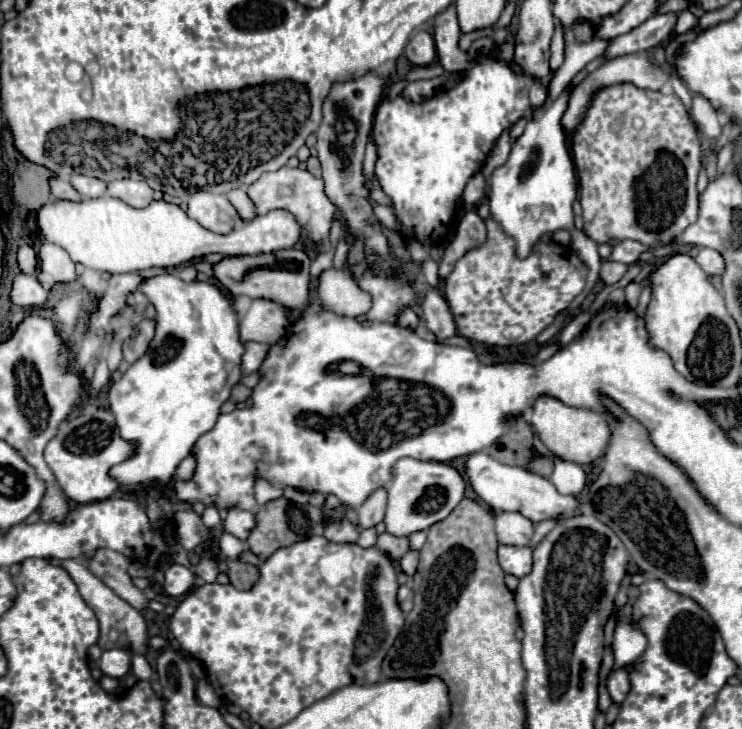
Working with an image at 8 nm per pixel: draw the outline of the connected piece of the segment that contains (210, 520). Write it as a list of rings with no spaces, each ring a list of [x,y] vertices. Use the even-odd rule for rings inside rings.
[[[206,505],[206,507],[204,507],[202,523],[204,523],[206,527],[210,527],[210,529],[214,529],[214,527],[218,527],[218,525],[222,523],[220,513],[218,513],[218,507],[216,507],[216,505]]]

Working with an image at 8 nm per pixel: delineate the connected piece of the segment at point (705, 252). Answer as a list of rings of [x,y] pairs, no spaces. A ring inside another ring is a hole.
[[[702,247],[700,251],[698,251],[698,255],[696,255],[696,263],[702,267],[702,271],[706,273],[706,275],[722,275],[724,273],[724,257],[718,253],[718,251],[714,251],[714,249],[706,249],[706,247]]]

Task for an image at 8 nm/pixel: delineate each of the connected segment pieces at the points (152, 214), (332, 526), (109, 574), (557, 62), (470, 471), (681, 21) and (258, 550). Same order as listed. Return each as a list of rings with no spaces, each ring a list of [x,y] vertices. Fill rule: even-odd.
[[[96,197],[96,199],[80,199],[80,201],[70,201],[70,199],[52,199],[48,201],[40,211],[38,211],[38,227],[42,231],[42,237],[50,243],[56,243],[64,247],[70,253],[70,259],[74,263],[82,263],[84,267],[104,271],[104,273],[136,273],[152,267],[176,267],[194,259],[200,259],[210,253],[220,253],[220,255],[260,255],[260,253],[272,253],[280,249],[290,249],[294,243],[298,243],[300,237],[300,227],[294,221],[294,217],[288,211],[270,211],[266,215],[256,217],[250,223],[234,227],[228,235],[208,231],[200,227],[194,219],[188,219],[186,211],[174,203],[166,203],[164,199],[152,201],[148,207],[136,209],[126,205],[124,201],[116,197]]]
[[[344,519],[340,523],[328,523],[324,527],[324,537],[334,543],[354,543],[358,539],[358,529]]]
[[[100,549],[92,559],[86,561],[90,571],[102,581],[106,583],[118,597],[122,597],[124,601],[128,601],[134,609],[144,611],[148,607],[148,599],[146,595],[132,585],[130,575],[126,573],[130,561],[110,549]]]
[[[558,23],[555,26],[555,33],[550,45],[550,61],[549,67],[552,71],[556,71],[564,62],[564,28]]]
[[[482,451],[472,453],[466,459],[464,469],[466,469],[466,479],[472,487],[472,491],[476,493],[478,501],[486,503],[494,513],[516,511],[516,513],[522,513],[524,517],[528,517],[532,523],[538,523],[538,521],[558,517],[558,515],[576,515],[580,511],[578,499],[572,495],[560,495],[550,479],[534,475],[522,467],[504,465],[504,463],[488,457]]]
[[[686,9],[686,11],[680,11],[672,35],[682,35],[682,33],[690,31],[690,29],[696,27],[696,25],[698,25],[698,17],[696,17],[696,15],[692,15],[688,9]]]
[[[280,497],[276,501],[262,505],[256,511],[256,527],[252,529],[246,541],[248,549],[260,559],[260,563],[280,547],[290,547],[292,543],[300,541],[300,537],[288,525],[286,509],[288,509],[288,499]]]

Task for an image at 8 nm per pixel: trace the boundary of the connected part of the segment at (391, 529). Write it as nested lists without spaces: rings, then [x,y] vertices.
[[[400,459],[392,471],[392,483],[388,487],[388,505],[384,525],[390,535],[408,537],[418,531],[428,531],[434,523],[446,519],[454,507],[462,501],[466,483],[462,475],[446,465],[436,461],[416,461],[416,459]]]

